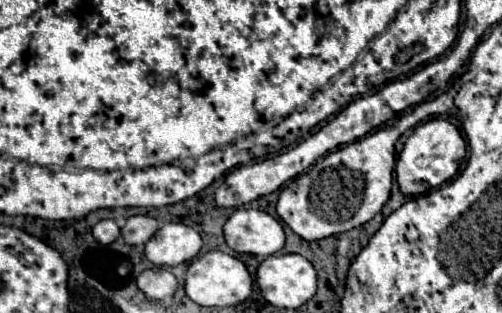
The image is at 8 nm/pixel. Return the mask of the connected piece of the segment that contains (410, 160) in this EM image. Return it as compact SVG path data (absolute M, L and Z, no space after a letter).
M432 118L418 124L414 132L406 138L404 148L396 162L396 182L400 186L400 192L406 196L418 196L432 188L438 188L458 172L464 156L466 144L454 124L442 118Z

